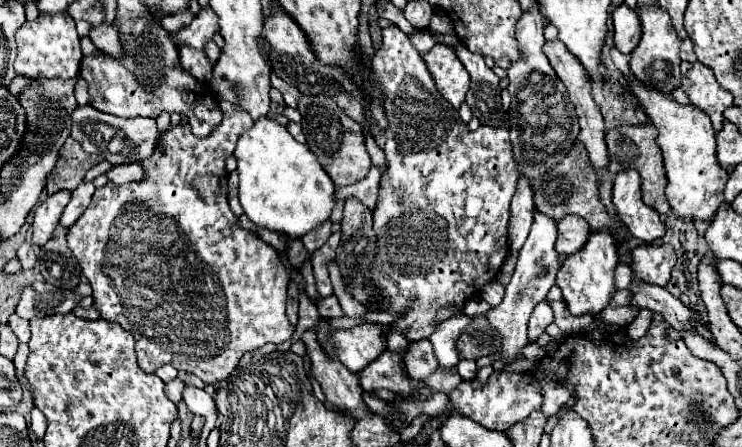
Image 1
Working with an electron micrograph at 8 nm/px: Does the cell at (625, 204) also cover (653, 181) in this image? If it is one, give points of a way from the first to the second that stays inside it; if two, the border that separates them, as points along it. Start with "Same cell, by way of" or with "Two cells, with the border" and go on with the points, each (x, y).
Two cells, with the border (612, 176), (617, 171), (623, 171), (623, 169), (638, 170), (641, 176), (641, 193), (644, 202), (664, 216)

